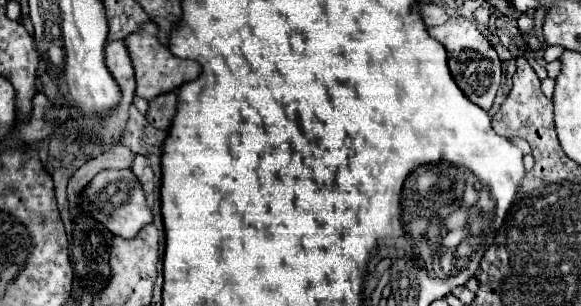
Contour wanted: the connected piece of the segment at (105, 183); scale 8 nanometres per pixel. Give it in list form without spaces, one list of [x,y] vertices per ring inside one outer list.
[[[131,168],[99,172],[85,188],[83,210],[121,238],[135,238],[143,226],[153,222],[153,210],[147,206],[145,190]]]

